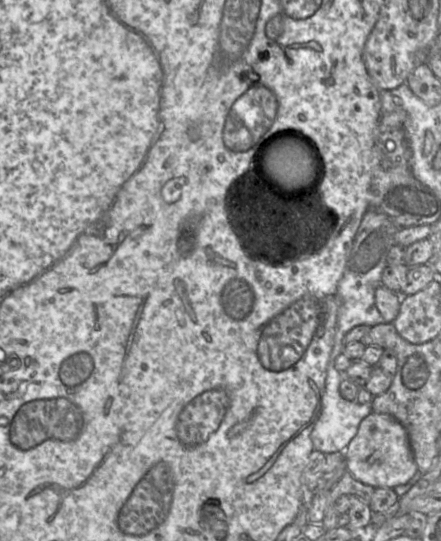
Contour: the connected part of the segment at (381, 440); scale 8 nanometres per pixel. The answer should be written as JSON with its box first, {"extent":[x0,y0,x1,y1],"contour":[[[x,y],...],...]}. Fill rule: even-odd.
{"extent":[345,412,418,488],"contour":[[[371,412],[365,417],[345,452],[347,471],[358,481],[373,488],[395,488],[409,482],[418,467],[406,429],[388,414]]]}

